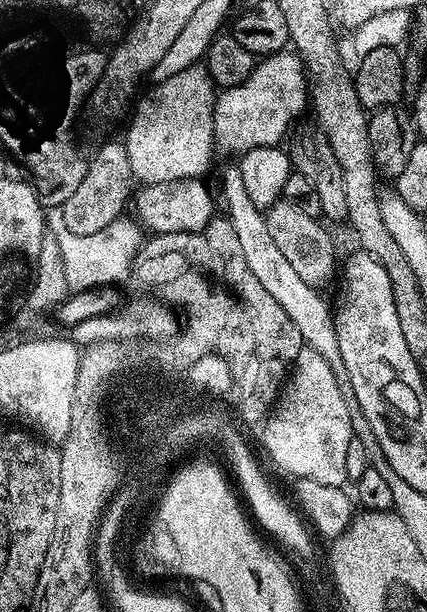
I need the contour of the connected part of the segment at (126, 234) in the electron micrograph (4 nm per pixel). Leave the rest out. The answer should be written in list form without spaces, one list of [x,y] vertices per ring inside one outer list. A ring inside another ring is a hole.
[[[120,217],[99,233],[72,235],[70,231],[60,232],[59,248],[62,249],[63,269],[70,292],[116,284],[124,275],[126,278],[130,274],[133,258],[143,242],[143,231],[132,218],[129,219]]]

